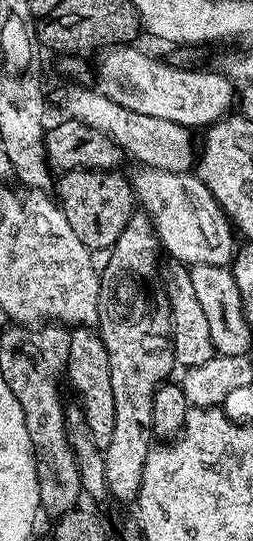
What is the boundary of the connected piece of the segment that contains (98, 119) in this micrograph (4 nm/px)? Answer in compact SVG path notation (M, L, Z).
M74 86L62 96L62 108L67 117L72 120L79 120L90 124L96 130L110 137L127 157L135 156L139 165L147 168L159 168L162 172L190 172L196 160L196 140L193 140L191 129L180 126L176 122L168 122L168 118L152 118L152 114L136 114L136 110L124 110L124 106L116 106L108 97L93 87Z

